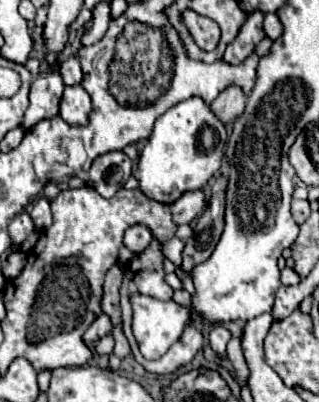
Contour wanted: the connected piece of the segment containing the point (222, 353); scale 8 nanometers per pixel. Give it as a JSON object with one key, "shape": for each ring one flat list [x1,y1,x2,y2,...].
{"shape":[[216,325,210,331,210,347,214,349,214,353,218,357,226,357,226,345,228,345,230,337,232,337,232,333,226,327,222,327,222,325]]}

